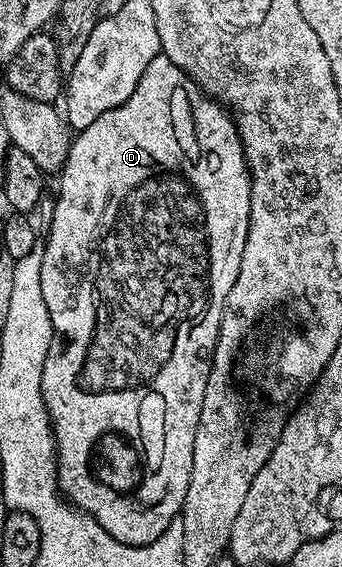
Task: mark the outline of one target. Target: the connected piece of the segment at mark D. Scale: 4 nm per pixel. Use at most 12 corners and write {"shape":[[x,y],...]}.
{"shape":[[162,54],[41,252],[57,487],[180,517],[251,177]]}

